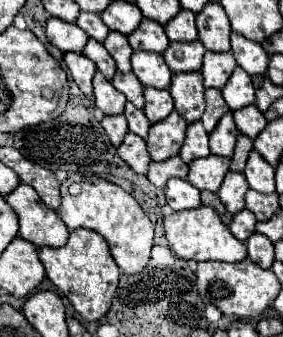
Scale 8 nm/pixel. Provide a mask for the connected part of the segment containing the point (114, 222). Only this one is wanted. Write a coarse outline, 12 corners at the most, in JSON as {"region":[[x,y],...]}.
{"region":[[98,176],[62,182],[68,230],[88,228],[124,274],[150,260],[154,226]]}

